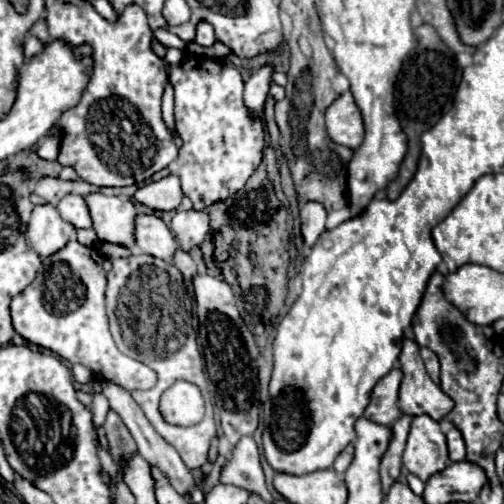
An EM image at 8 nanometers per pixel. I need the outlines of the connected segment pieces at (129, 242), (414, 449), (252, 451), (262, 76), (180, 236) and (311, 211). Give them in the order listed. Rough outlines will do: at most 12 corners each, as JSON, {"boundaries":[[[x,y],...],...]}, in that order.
{"boundaries":[[[86,196],[102,242],[134,246],[132,202]],[[414,416],[402,464],[422,482],[450,464],[436,420]],[[244,436],[232,448],[222,466],[220,482],[256,490],[250,478],[264,478],[260,452],[252,436]],[[262,66],[244,88],[248,116],[262,116],[272,66]],[[178,210],[170,222],[184,250],[198,246],[210,232],[208,214]],[[320,202],[300,208],[302,238],[312,246],[326,230],[326,210]]]}

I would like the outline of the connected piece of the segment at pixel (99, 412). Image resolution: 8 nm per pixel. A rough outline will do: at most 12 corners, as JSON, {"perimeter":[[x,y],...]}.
{"perimeter":[[102,392],[92,396],[94,424],[98,428],[108,412],[108,400]]}

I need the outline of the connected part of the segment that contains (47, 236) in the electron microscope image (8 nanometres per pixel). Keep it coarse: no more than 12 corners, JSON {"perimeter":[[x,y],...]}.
{"perimeter":[[52,204],[36,206],[28,240],[48,258],[74,236]]}

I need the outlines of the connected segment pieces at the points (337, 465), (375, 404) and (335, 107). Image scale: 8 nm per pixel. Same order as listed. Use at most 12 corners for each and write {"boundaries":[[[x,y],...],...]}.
{"boundaries":[[[352,444],[338,454],[334,470],[342,476],[354,458]],[[400,368],[374,388],[364,418],[390,426],[398,416]],[[352,92],[326,110],[326,128],[336,144],[356,150],[364,120]]]}

